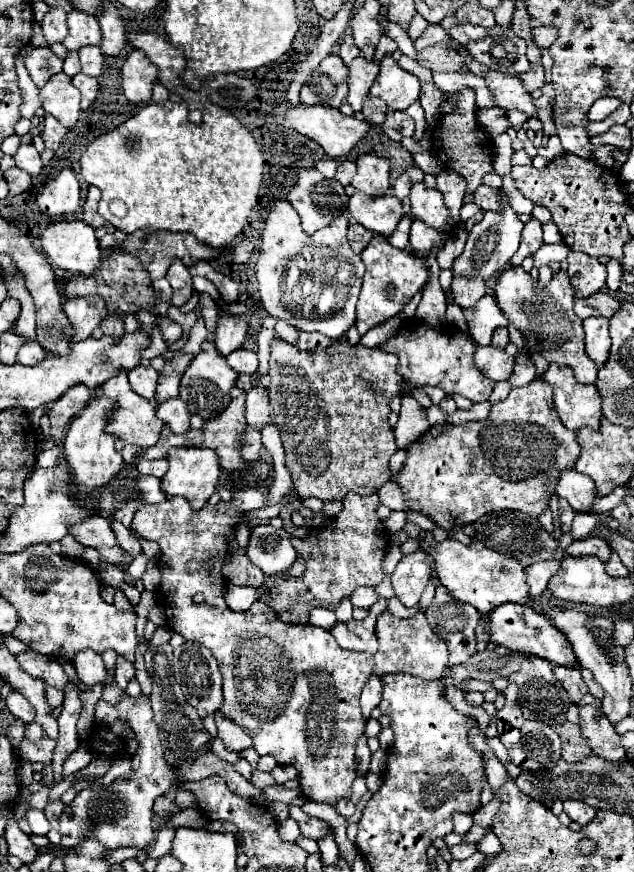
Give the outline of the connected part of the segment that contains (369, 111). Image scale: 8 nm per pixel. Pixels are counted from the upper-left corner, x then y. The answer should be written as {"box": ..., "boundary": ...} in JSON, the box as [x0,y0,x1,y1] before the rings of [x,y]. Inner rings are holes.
{"box":[362,96,388,124],"boundary":[[[366,96],[364,98],[362,116],[364,116],[366,122],[370,122],[370,124],[382,124],[384,118],[386,118],[386,112],[388,112],[388,106],[386,106],[384,100],[374,98],[374,96]]]}

